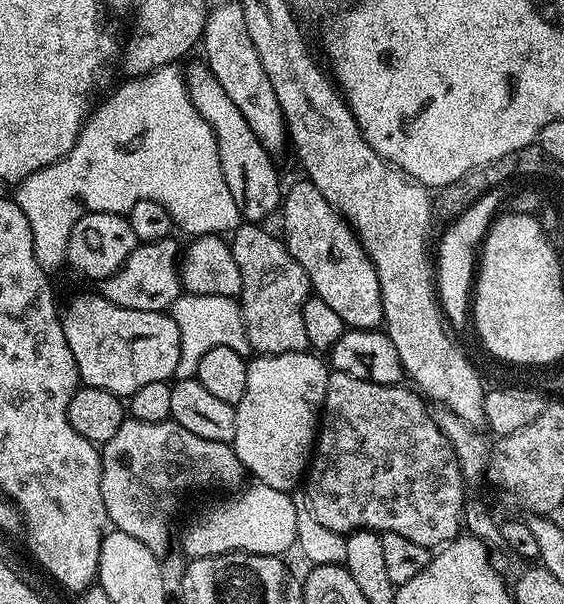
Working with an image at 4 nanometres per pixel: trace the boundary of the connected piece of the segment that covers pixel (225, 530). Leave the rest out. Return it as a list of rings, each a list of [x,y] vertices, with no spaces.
[[[252,482],[250,486],[244,486],[238,493],[228,494],[231,495],[228,499],[205,508],[184,529],[183,551],[188,560],[213,557],[230,551],[283,557],[290,547],[292,549],[296,546],[297,514],[290,494],[281,489],[269,489],[269,485],[264,483]]]

